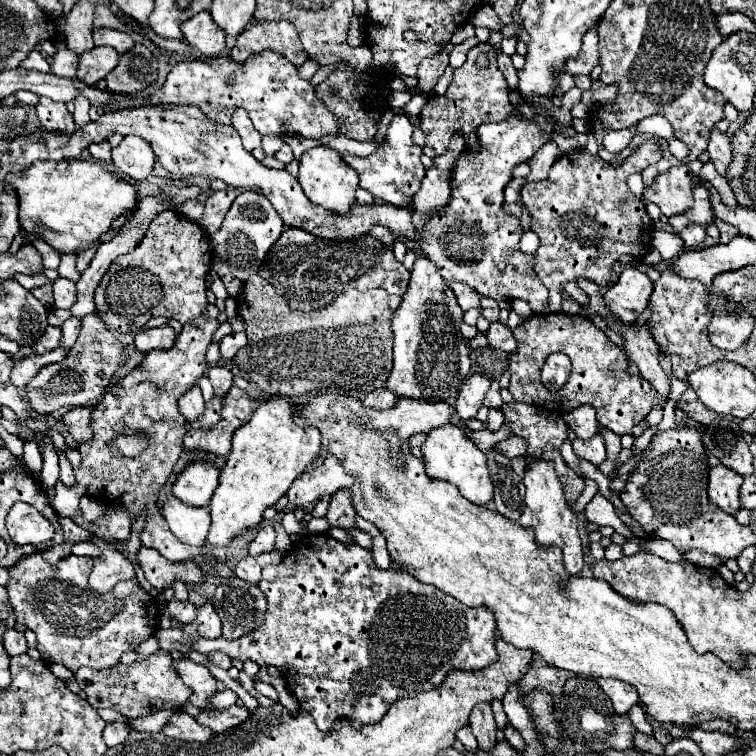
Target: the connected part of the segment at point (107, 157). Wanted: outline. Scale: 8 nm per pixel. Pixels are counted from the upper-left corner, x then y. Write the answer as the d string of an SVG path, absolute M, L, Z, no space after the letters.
M99 142L99 144L91 144L89 148L89 154L97 160L103 160L103 162L111 162L111 146L109 142Z

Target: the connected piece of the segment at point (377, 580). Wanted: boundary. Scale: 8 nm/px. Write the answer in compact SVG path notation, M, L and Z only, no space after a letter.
M307 534L307 536L299 538L293 544L291 552L285 554L281 564L265 568L263 578L259 582L259 588L261 588L261 592L267 598L265 620L263 620L263 624L255 632L249 632L249 634L241 636L241 640L237 640L239 642L239 650L241 650L241 652L237 652L237 656L239 656L241 662L251 658L251 660L255 660L261 666L263 664L277 666L281 670L283 678L289 678L291 694L299 700L299 706L315 718L315 724L317 724L319 730L329 730L331 724L337 718L341 718L341 716L351 718L353 726L373 724L373 722L383 718L383 714L387 712L389 704L393 704L397 698L415 696L417 692L437 688L451 670L481 670L481 668L489 666L497 658L497 652L493 648L493 642L495 642L495 636L497 636L497 624L495 624L493 612L487 606L483 606L483 608L469 608L469 606L461 604L459 600L455 600L453 596L437 590L435 586L423 584L419 580L413 580L413 576L405 568L381 570L381 568L375 566L371 550L361 548L357 544L337 542L329 534Z

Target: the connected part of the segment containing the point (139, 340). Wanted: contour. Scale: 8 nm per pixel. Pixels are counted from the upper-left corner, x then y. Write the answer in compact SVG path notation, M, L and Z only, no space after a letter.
M159 326L159 328L151 328L143 334L135 336L135 348L143 354L151 352L151 350L169 350L175 344L175 332L171 326Z

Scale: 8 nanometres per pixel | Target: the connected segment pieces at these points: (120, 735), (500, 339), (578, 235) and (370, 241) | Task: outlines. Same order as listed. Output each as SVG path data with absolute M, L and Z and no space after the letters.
M119 722L119 724L107 724L105 730L103 730L103 740L109 748L113 746L119 746L127 740L129 736L129 726L125 722Z
M493 322L487 330L487 338L489 338L489 346L493 346L495 350L517 352L517 340L515 340L511 328L505 326L503 322Z
M645 142L615 168L605 164L599 156L593 156L587 148L577 148L561 154L545 180L527 182L521 188L523 204L531 214L531 230L541 238L535 252L535 272L549 288L551 312L561 310L565 284L577 284L585 278L599 288L607 288L611 284L613 264L623 254L643 258L649 252L653 220L645 210L645 202L629 190L627 178L641 172L645 166L655 164L659 158L659 146Z
M285 228L277 244L273 244L259 274L269 278L295 310L313 310L329 304L337 294L349 288L367 290L381 286L391 294L403 294L409 284L409 270L393 256L393 250L371 234L351 240L323 240L301 228Z

